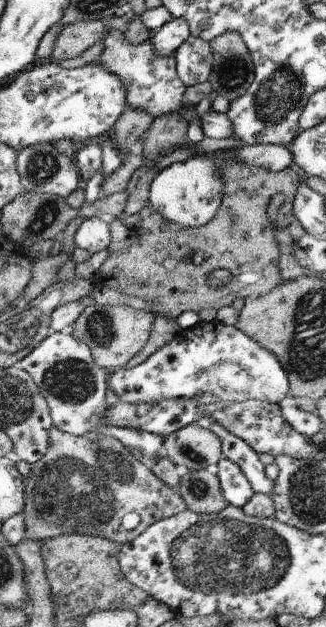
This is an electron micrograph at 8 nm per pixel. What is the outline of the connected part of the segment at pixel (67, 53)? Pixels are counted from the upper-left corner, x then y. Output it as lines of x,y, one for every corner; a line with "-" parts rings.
86,20
63,26
59,31
51,59
57,63
81,56
97,42
102,42
108,29
104,20

